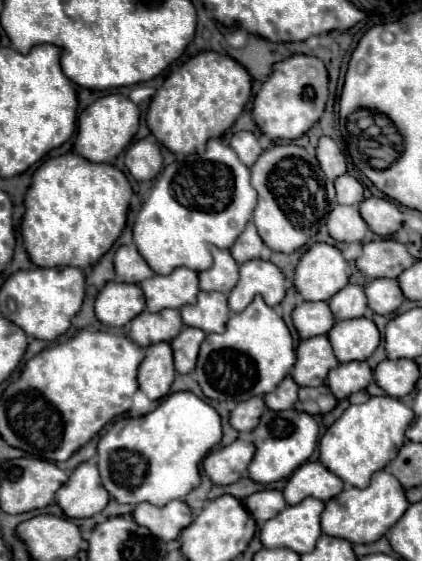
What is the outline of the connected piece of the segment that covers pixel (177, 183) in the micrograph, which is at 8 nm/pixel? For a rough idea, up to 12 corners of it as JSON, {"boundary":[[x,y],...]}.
{"boundary":[[222,139],[180,155],[134,221],[154,273],[206,271],[252,219]]}

